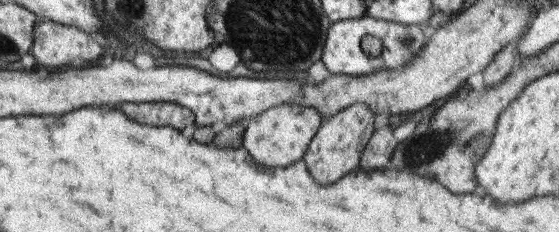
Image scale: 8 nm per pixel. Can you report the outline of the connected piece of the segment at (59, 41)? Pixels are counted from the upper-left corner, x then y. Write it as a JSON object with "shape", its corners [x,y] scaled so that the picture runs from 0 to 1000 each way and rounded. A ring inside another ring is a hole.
{"shape":[[[73,78],[64,99],[63,177],[54,228],[73,289],[127,280],[131,293],[145,293],[148,272],[170,263],[184,228],[184,203],[170,177],[166,142]]]}

